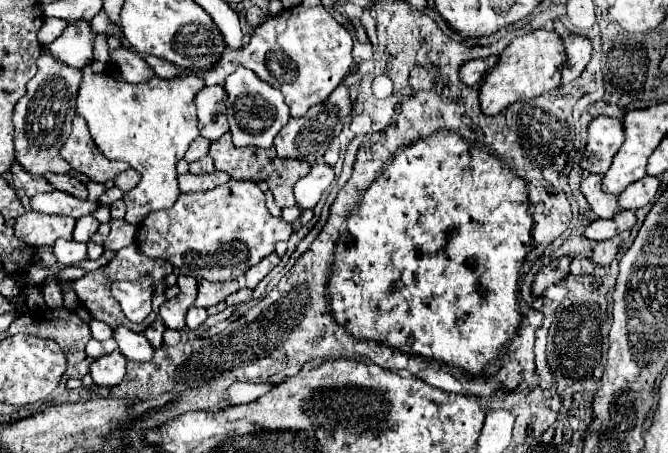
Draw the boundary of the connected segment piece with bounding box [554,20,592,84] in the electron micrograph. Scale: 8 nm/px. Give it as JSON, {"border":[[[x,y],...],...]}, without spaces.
{"border":[[[560,20],[554,22],[554,30],[562,36],[564,46],[566,46],[566,64],[562,70],[562,84],[572,82],[574,78],[578,78],[584,70],[584,66],[590,62],[590,54],[592,54],[592,42],[582,36],[582,34],[574,34],[570,32]]]}

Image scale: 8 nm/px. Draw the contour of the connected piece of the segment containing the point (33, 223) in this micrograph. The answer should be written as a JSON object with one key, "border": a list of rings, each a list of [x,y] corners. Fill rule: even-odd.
{"border":[[[36,210],[24,212],[14,222],[14,234],[28,246],[52,246],[58,238],[72,238],[74,218],[70,216],[50,216]]]}

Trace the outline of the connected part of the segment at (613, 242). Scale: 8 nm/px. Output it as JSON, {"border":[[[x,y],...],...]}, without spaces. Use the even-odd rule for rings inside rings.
{"border":[[[614,236],[614,238],[608,238],[608,240],[596,242],[596,246],[592,250],[592,260],[596,264],[608,266],[614,260],[614,256],[618,254],[620,246],[622,246],[622,236]]]}

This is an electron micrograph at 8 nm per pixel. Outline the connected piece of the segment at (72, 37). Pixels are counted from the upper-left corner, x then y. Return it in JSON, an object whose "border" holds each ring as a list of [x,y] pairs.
{"border":[[[76,20],[70,22],[62,36],[58,36],[48,48],[52,56],[62,60],[64,64],[70,64],[72,68],[84,68],[94,60],[92,48],[94,48],[96,32],[92,30],[88,20]]]}

